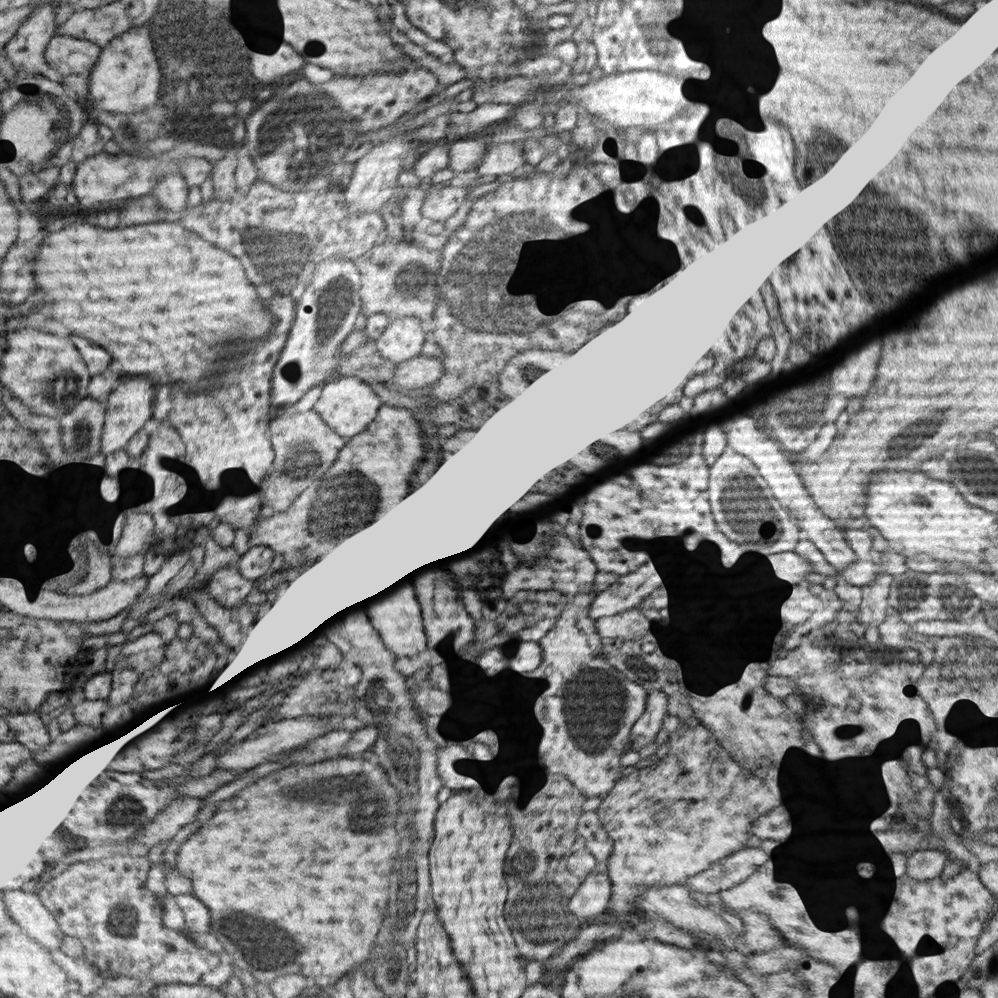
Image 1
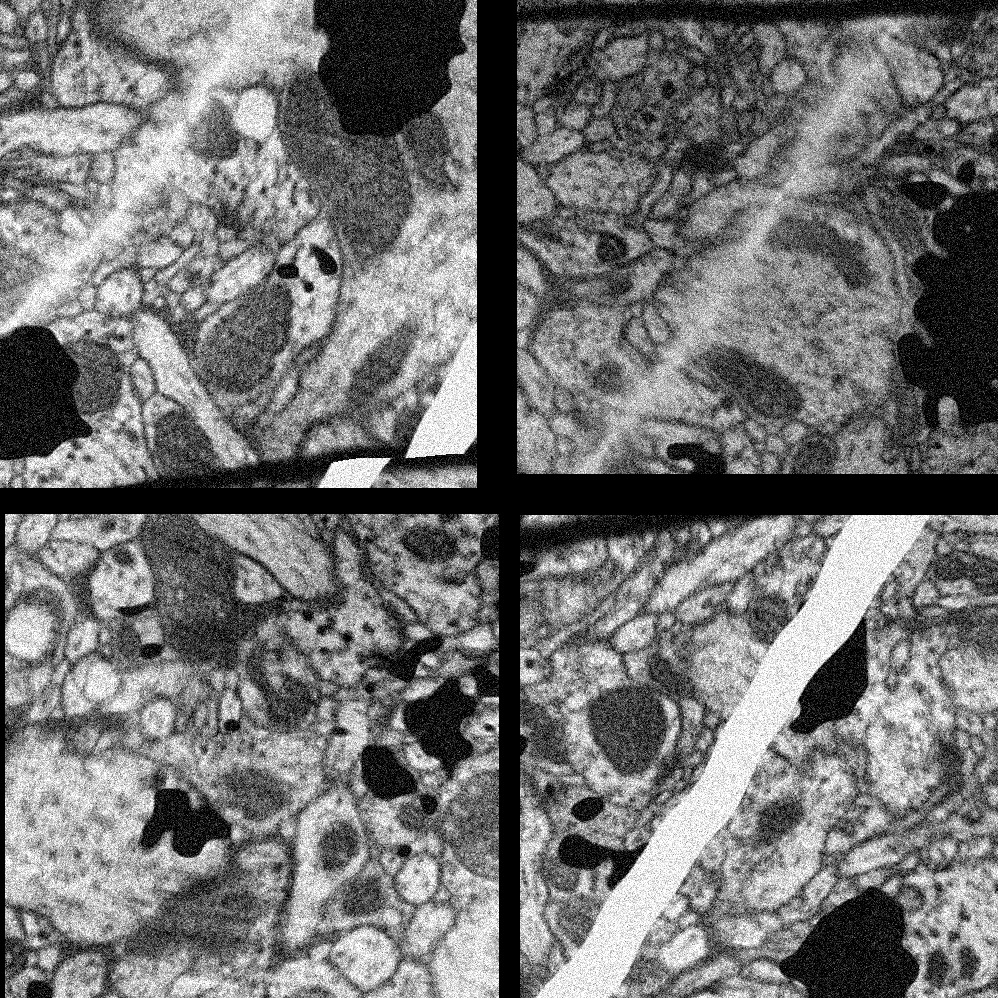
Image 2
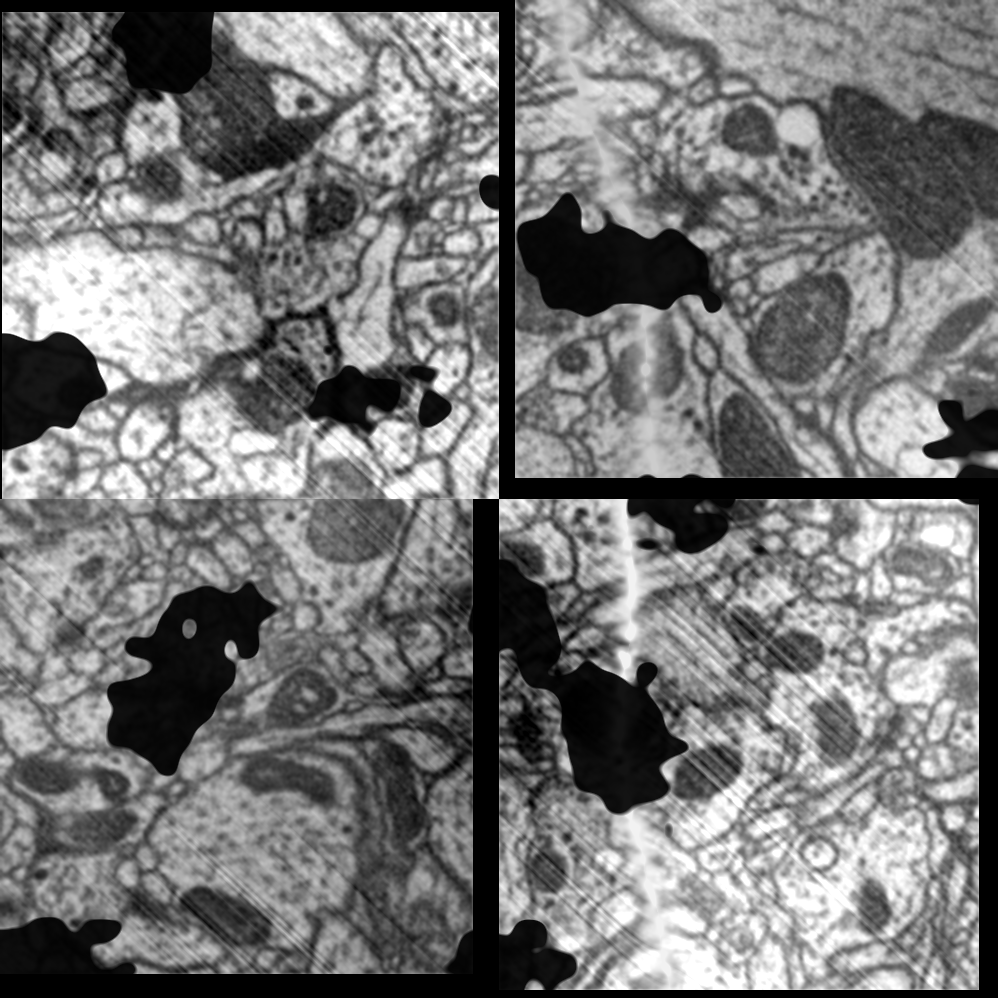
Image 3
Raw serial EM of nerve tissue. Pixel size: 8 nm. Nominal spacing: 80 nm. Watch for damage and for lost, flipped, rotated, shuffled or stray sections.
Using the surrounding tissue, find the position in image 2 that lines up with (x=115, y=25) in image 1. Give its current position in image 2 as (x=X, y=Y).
(x=110, y=531)

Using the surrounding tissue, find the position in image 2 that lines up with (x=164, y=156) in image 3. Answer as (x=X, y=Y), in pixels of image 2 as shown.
(x=138, y=625)

